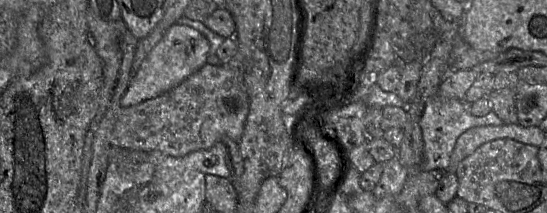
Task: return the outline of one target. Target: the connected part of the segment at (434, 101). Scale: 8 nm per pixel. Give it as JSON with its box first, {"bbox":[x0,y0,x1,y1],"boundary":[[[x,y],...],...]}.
{"bbox":[418,93,503,171],"boundary":[[[438,93],[428,98],[419,121],[424,143],[423,160],[418,167],[421,171],[447,171],[456,141],[468,129],[477,126],[503,124],[502,120],[492,111],[485,116],[472,115],[469,111],[470,106],[465,100],[445,99]]]}

